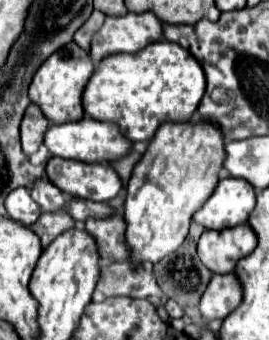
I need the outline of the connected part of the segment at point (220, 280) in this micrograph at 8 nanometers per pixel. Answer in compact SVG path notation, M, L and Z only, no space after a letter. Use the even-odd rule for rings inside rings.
M234 273L214 275L200 299L200 311L206 321L224 319L240 303L242 303L242 285L238 285L238 277L234 277Z

